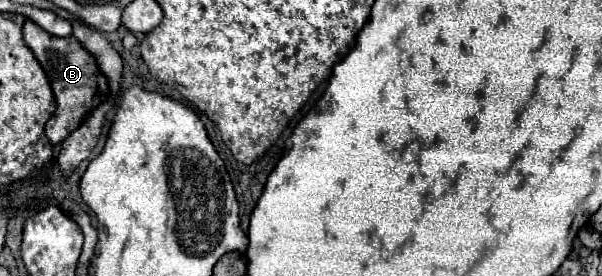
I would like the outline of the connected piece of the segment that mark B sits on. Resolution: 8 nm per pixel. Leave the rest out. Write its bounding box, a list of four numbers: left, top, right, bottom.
[23,18,109,146]

